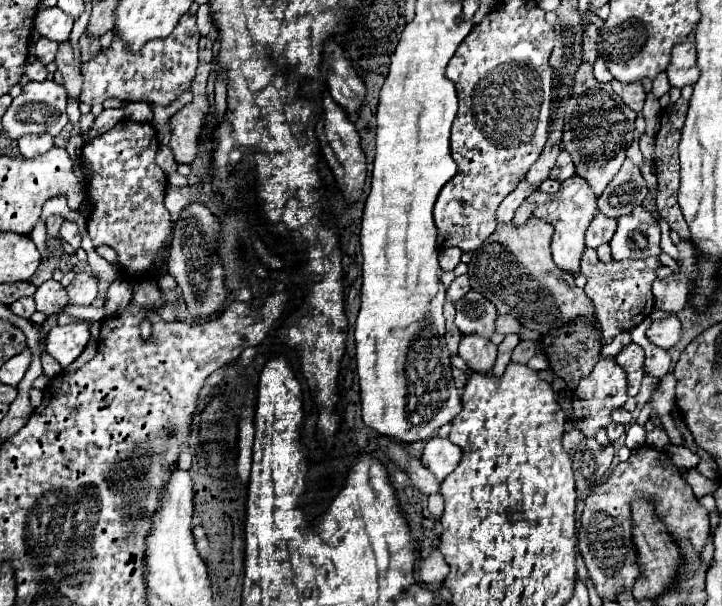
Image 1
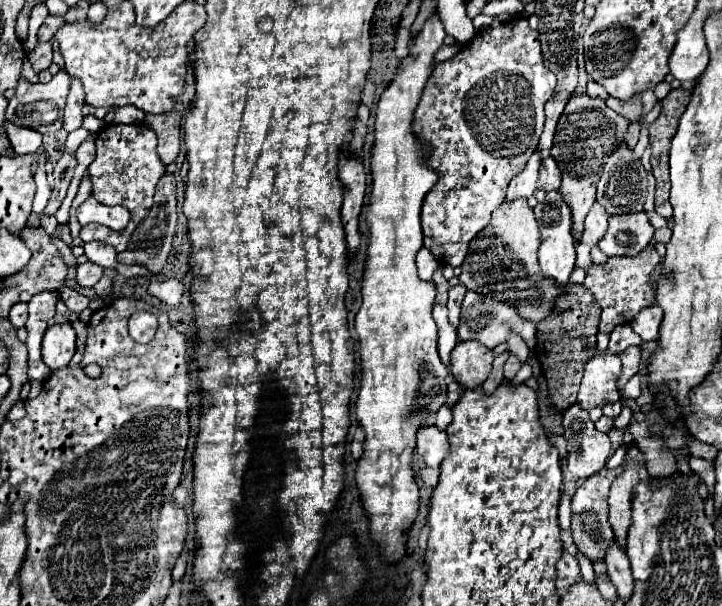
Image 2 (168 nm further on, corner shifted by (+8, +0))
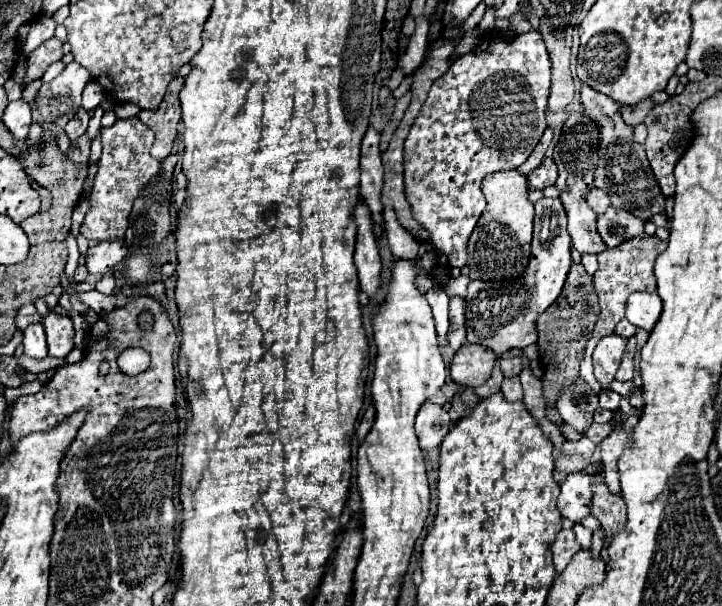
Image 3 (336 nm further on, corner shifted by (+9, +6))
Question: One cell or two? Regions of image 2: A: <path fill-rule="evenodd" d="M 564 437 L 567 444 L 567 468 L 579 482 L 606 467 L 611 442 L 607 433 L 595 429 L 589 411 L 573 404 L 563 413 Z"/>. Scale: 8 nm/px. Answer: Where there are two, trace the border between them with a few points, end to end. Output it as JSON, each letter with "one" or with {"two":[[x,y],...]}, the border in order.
{"A":"one"}

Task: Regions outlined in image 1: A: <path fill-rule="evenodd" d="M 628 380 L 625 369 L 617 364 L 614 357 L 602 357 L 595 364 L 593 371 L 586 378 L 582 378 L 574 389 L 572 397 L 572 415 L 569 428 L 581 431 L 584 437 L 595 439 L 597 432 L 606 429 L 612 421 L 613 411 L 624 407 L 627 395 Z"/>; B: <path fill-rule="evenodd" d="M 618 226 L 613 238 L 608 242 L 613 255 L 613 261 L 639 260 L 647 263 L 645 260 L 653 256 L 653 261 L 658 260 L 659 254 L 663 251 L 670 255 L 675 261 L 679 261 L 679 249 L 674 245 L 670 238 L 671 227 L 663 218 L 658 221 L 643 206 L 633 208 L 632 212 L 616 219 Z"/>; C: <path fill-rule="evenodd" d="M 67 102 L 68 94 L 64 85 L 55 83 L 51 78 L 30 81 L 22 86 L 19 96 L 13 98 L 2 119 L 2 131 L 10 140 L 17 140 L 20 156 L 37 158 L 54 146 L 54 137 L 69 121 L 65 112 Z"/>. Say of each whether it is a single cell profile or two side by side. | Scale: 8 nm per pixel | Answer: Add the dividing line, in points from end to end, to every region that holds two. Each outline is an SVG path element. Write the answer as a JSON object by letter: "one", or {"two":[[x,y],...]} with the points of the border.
{"A":"one","B":{"two":[[659,221],[660,240],[658,245],[662,250]]},"C":{"two":[[53,137],[50,134],[32,132],[25,133],[16,139]]}}

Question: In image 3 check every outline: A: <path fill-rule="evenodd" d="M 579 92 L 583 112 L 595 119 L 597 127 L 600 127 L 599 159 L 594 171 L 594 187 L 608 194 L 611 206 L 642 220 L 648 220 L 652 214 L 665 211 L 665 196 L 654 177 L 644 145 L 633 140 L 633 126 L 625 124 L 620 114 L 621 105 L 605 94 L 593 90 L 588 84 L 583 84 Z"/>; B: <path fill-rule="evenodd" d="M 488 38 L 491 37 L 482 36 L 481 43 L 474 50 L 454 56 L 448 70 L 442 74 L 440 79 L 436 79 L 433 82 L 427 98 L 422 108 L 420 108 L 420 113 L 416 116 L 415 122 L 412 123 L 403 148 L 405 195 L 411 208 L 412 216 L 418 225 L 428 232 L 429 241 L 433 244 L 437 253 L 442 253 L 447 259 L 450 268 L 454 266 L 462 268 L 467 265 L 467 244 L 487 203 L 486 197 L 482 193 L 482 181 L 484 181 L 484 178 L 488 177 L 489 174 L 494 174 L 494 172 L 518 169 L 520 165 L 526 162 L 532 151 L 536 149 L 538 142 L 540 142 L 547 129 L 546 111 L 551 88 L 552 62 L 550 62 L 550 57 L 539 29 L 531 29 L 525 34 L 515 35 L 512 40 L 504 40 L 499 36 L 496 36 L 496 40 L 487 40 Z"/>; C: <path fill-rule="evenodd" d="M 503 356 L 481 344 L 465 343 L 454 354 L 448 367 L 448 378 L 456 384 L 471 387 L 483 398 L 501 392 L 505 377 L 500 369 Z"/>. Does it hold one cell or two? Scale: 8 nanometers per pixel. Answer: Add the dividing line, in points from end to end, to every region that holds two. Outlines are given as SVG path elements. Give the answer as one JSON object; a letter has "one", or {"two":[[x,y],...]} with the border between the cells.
{"A":"one","B":"one","C":{"two":[[497,355],[489,376],[474,389]]}}

